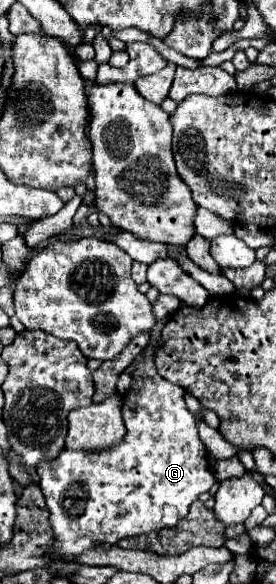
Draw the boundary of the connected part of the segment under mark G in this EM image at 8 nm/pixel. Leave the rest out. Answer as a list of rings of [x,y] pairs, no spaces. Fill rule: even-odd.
[[[151,343],[143,351],[143,363],[133,371],[131,387],[123,395],[123,421],[127,433],[115,449],[107,449],[107,453],[75,453],[63,449],[57,461],[37,465],[39,487],[49,509],[49,525],[55,533],[53,549],[59,557],[79,557],[95,545],[115,545],[123,537],[171,527],[185,517],[189,505],[215,483],[215,477],[209,473],[207,449],[197,435],[193,415],[185,407],[185,391],[179,387],[173,389],[173,399],[169,399],[171,391],[163,393],[163,377],[159,377],[153,363],[157,347],[159,343]]]

